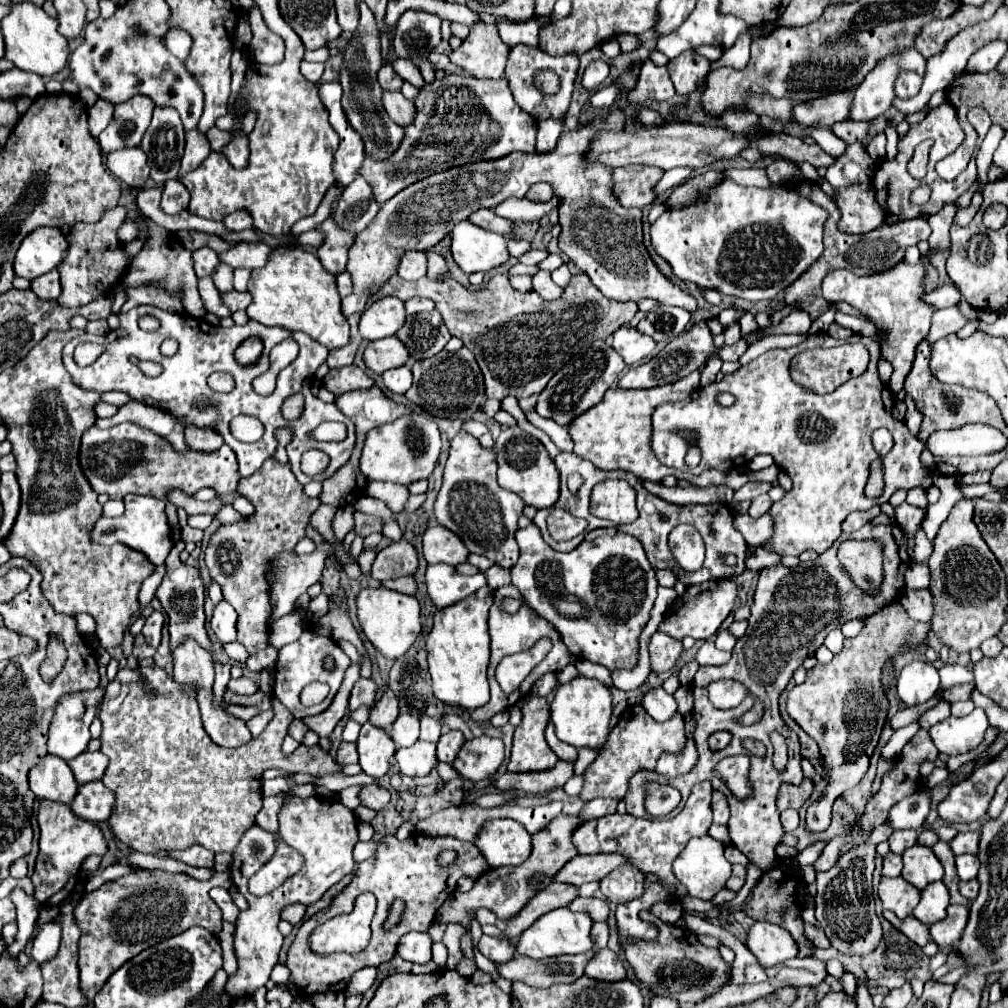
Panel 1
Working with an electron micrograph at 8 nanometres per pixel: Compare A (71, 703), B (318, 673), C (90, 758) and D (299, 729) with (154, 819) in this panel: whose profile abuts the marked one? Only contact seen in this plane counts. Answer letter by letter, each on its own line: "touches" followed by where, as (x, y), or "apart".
A: touches (99, 703)
B: touches (283, 705)
C: touches (108, 762)
D: touches (288, 726)

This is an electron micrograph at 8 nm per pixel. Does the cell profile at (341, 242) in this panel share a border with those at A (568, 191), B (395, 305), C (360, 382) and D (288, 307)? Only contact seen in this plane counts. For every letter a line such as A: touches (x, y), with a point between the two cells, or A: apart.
A: touches (348, 251)
B: apart
C: apart
D: touches (323, 266)

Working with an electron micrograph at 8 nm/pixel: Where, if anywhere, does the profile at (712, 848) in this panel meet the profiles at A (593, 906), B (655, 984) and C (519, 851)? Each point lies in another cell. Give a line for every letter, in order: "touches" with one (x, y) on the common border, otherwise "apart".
A: apart
B: apart
C: apart

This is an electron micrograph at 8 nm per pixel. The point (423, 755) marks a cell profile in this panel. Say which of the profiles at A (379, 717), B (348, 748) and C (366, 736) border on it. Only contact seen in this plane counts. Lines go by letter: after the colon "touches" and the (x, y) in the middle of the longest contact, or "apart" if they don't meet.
A: apart
B: apart
C: touches (393, 755)

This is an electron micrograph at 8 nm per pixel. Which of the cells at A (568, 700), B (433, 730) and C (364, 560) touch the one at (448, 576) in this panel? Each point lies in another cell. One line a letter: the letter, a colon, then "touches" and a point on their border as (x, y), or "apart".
A: apart
B: apart
C: apart

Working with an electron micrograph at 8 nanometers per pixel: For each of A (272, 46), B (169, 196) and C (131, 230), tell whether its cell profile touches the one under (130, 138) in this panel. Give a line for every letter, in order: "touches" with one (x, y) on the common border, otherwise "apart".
A: apart
B: apart
C: apart

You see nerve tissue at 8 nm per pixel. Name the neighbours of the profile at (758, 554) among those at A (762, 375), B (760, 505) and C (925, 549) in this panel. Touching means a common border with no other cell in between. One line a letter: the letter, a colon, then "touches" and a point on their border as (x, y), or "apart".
A: touches (771, 550)
B: apart
C: apart

